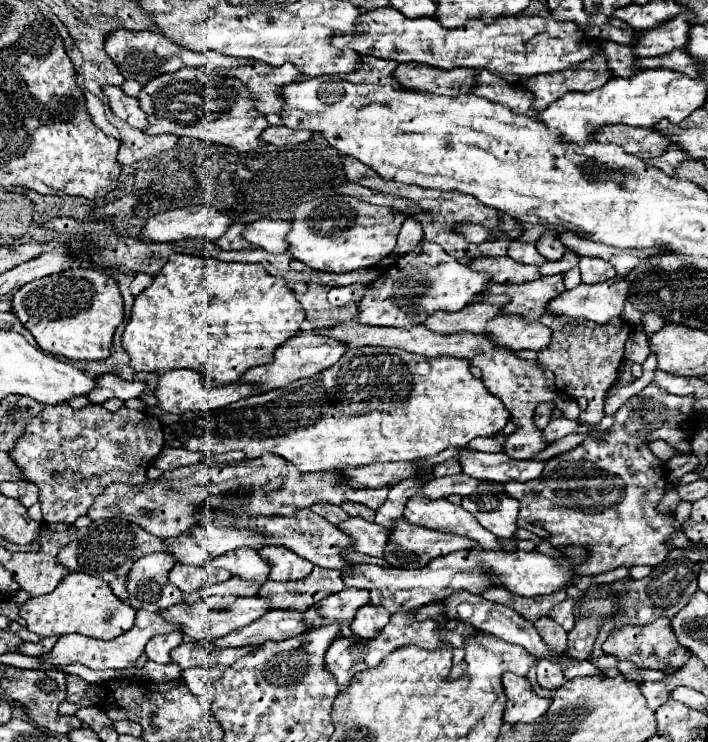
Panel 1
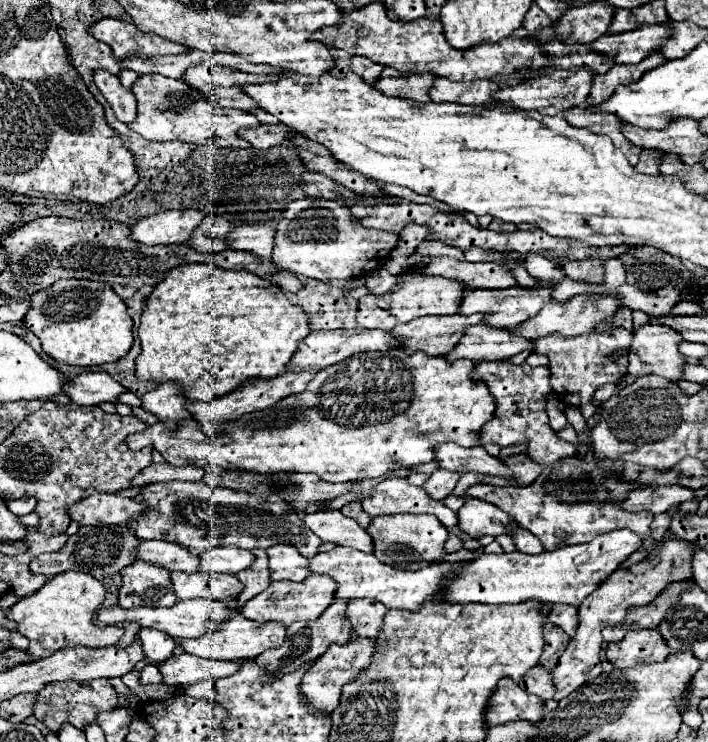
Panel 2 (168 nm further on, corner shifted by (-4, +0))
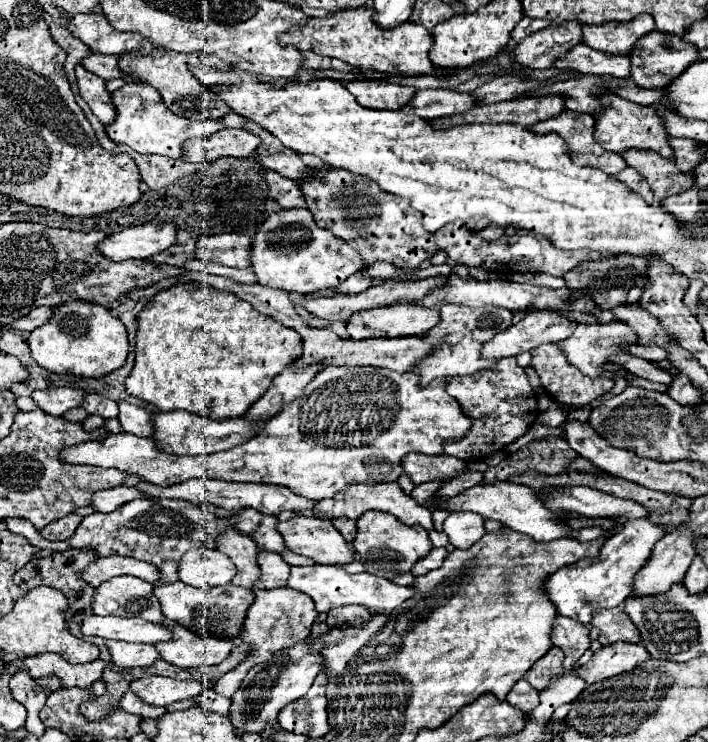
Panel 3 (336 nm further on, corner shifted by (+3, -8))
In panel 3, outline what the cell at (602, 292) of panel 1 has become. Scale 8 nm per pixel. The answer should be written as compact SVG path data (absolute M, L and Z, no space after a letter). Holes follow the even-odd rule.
M533 312L521 318L517 324L497 334L483 344L485 358L517 356L519 352L533 350L547 342L561 342L569 338L577 328L577 322L557 312Z

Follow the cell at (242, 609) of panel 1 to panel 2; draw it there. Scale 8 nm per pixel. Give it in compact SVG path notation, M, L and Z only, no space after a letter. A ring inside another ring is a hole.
M194 598L194 600L182 600L170 608L130 608L124 610L120 606L112 606L112 608L100 608L98 612L98 622L104 626L114 626L120 622L136 622L140 626L146 628L154 628L160 632L166 632L172 638L198 638L202 636L208 628L214 628L222 622L226 622L234 612L228 610L222 602L210 602L210 600L202 600L202 598Z

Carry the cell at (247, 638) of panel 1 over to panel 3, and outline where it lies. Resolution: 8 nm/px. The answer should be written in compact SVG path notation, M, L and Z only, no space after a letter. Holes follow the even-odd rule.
M181 624L173 626L173 640L155 644L161 658L179 668L195 668L195 666L213 666L223 662L231 650L235 648L233 638L213 636L199 638L195 632L189 632Z

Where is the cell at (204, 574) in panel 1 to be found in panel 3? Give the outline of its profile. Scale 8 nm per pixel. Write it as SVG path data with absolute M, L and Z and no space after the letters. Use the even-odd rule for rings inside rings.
M177 580L171 584L155 586L153 592L161 602L163 616L183 624L191 632L197 632L197 636L209 636L209 632L213 632L213 636L239 636L241 620L245 618L245 608L249 608L249 604L253 602L253 592L235 584L201 590Z

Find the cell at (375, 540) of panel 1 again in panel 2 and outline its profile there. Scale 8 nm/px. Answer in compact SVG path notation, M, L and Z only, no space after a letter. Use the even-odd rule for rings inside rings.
M314 512L304 514L304 524L322 540L332 542L338 546L350 546L360 552L372 552L372 538L370 534L358 526L356 520L342 516L342 512Z

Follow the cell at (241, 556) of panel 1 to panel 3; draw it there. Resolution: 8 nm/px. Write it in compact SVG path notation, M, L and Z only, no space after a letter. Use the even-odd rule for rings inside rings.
M195 548L181 558L179 580L197 588L213 588L231 582L235 564L219 550Z

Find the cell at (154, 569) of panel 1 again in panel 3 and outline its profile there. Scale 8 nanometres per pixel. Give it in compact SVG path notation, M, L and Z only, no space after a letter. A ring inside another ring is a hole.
M117 576L101 584L93 596L93 614L137 616L149 622L163 620L153 584L135 576Z

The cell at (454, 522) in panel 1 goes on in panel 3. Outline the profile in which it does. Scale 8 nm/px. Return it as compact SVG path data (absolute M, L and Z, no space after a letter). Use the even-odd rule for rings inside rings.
M393 482L393 484L385 484L383 488L381 488L381 484L375 484L375 486L353 484L353 486L345 488L343 492L337 492L337 496L327 498L327 500L321 500L321 502L313 508L315 516L321 516L321 518L347 516L347 518L351 518L351 520L359 520L367 510L389 512L389 514L393 514L399 522L403 522L403 524L407 524L407 526L419 524L419 526L423 526L427 532L435 530L435 524L433 524L433 518L431 518L429 508L425 508L423 504L419 504L417 500L413 500L409 494L405 494L397 482Z

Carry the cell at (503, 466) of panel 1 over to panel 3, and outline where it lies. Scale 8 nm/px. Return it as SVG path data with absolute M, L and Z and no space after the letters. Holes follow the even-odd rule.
M411 452L403 460L403 468L415 484L421 484L421 482L453 478L453 476L467 470L467 462L459 460L459 458L453 458L453 456L445 456L445 454L425 456L425 454Z

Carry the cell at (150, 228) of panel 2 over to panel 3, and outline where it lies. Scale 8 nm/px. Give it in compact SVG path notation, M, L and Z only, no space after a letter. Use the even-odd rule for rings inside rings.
M171 222L131 226L117 234L111 234L109 240L99 244L99 252L109 260L127 260L127 258L151 258L177 242L177 228Z

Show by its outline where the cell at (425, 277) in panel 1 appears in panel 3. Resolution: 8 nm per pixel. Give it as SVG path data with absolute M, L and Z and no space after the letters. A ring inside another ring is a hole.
M397 304L353 314L347 322L347 332L357 340L425 334L437 326L439 320L441 314L437 308L425 308L421 304Z

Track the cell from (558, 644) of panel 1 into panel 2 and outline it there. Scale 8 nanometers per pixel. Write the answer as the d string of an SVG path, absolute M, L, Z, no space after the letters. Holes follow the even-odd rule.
M548 622L544 626L544 640L546 640L546 646L544 646L544 652L542 652L538 664L542 668L554 670L556 662L558 662L558 656L566 650L570 638L568 638L568 634L562 628L558 628L558 626L554 626L554 624Z

